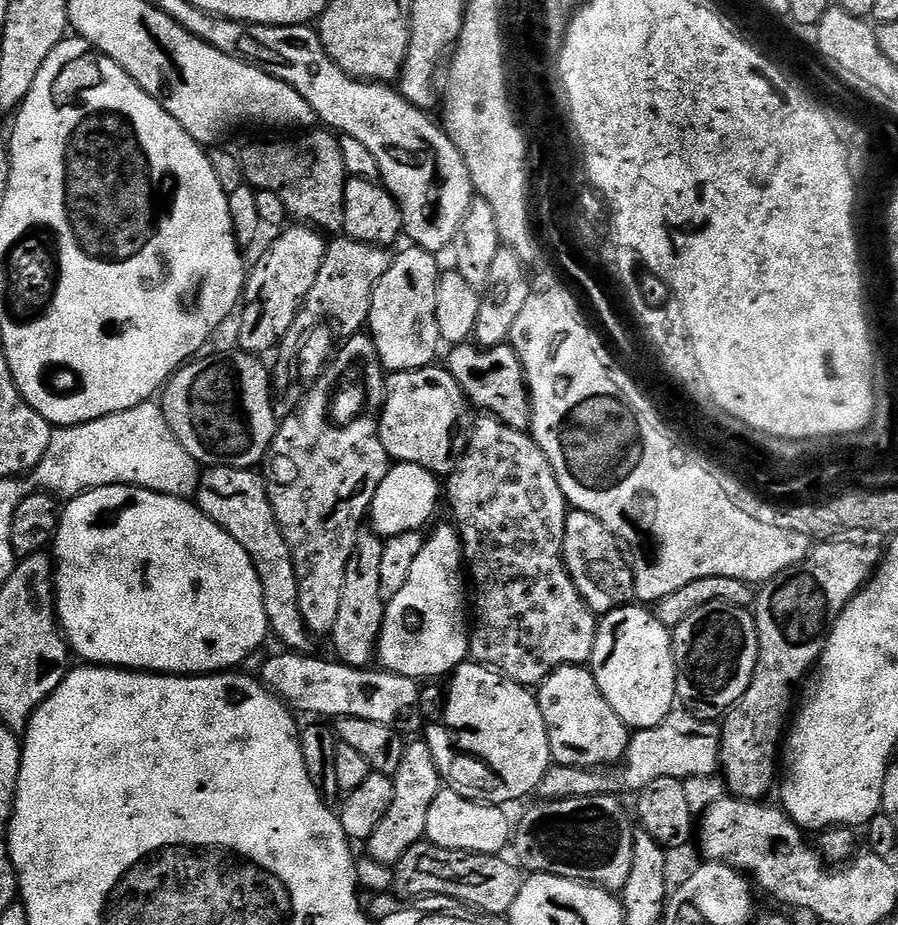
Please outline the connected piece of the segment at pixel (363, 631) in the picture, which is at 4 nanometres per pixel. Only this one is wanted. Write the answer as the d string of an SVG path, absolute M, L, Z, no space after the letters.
M371 530L361 531L356 540L356 552L346 562L346 578L342 578L342 598L338 602L338 622L334 622L330 633L332 648L335 659L342 664L349 664L351 668L367 668L373 663L376 654L376 641L380 635L382 622L384 621L384 606L386 603L386 592L384 596L384 567L385 543L381 537Z

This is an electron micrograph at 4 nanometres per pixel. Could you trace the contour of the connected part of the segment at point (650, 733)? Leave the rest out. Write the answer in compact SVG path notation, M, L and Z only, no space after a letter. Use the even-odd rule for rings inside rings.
M673 710L661 724L631 733L620 780L624 784L633 784L633 789L639 790L658 778L685 781L695 776L711 777L717 771L719 754L720 741L715 723L690 712Z

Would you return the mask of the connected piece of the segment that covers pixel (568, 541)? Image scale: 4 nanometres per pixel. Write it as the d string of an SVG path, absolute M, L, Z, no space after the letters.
M569 511L564 531L564 565L578 594L586 602L588 609L594 613L612 612L615 608L623 608L625 604L631 604L636 600L636 580L632 577L629 561L622 555L620 541L613 532L606 530L602 522L598 522L598 518L594 518L594 514Z

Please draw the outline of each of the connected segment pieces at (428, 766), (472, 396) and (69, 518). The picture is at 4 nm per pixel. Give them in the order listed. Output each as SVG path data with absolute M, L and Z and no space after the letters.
M416 738L413 742L405 743L402 762L392 777L394 798L390 802L390 810L386 810L386 818L378 822L378 830L370 834L366 841L367 859L378 862L382 866L392 868L410 850L410 846L421 843L425 839L426 814L430 812L430 802L442 791L442 777L434 762L434 754L430 754L427 739Z
M472 342L449 347L446 367L458 382L464 399L469 405L481 408L481 413L496 417L514 430L528 432L532 422L532 407L528 397L528 383L524 377L524 367L511 343L505 342L494 348L483 349Z
M107 484L101 488L92 488L88 492L84 492L80 496L71 497L63 505L60 513L60 525L56 527L56 538L54 541L54 549L56 548L56 556L54 555L54 591L56 594L56 619L59 623L60 630L64 634L64 639L68 642L68 647L73 653L76 652L81 656L81 661L87 662L92 666L103 666L105 668L122 668L134 672L154 672L161 676L207 676L217 672L226 672L229 670L239 669L240 663L247 658L251 652L256 652L260 648L260 643L264 639L269 639L270 629L268 619L266 618L266 606L262 598L262 582L256 573L254 562L250 558L250 554L246 554L246 550L242 550L242 546L233 536L226 530L222 530L222 526L218 526L210 517L203 512L191 499L181 498L179 496L167 496L161 492L151 492L145 488L135 488L132 484Z

